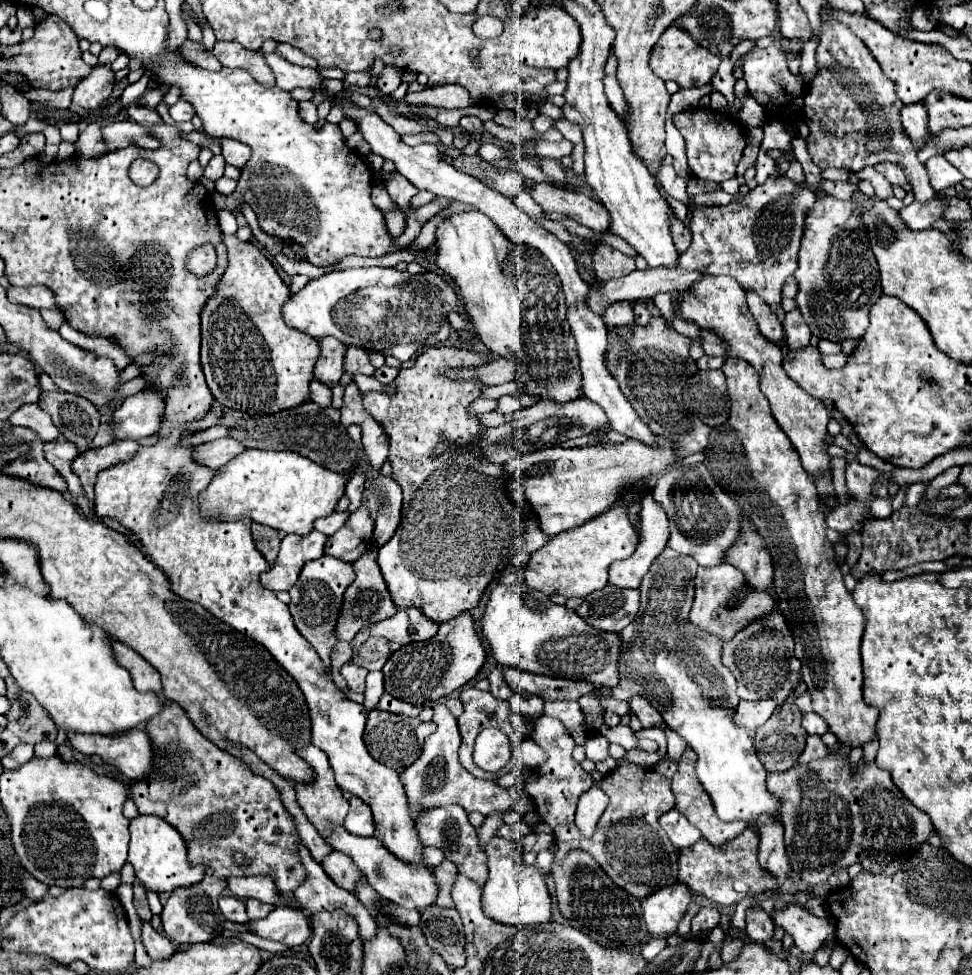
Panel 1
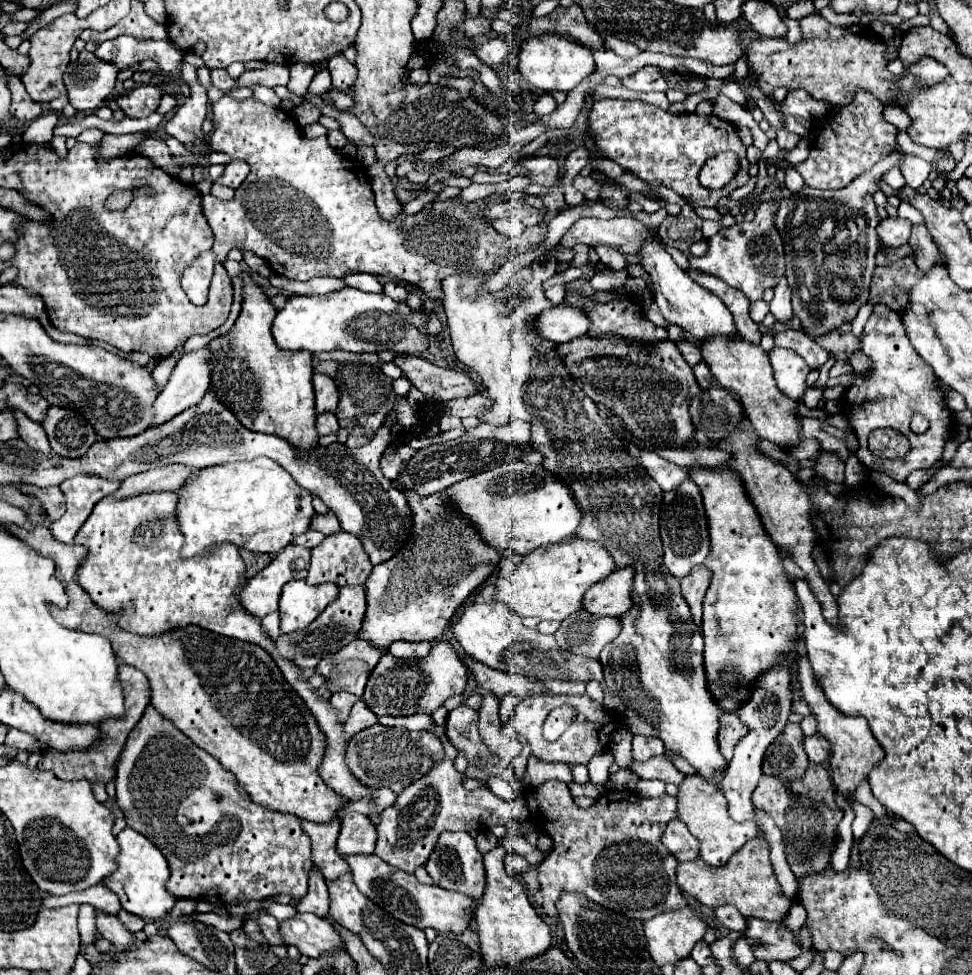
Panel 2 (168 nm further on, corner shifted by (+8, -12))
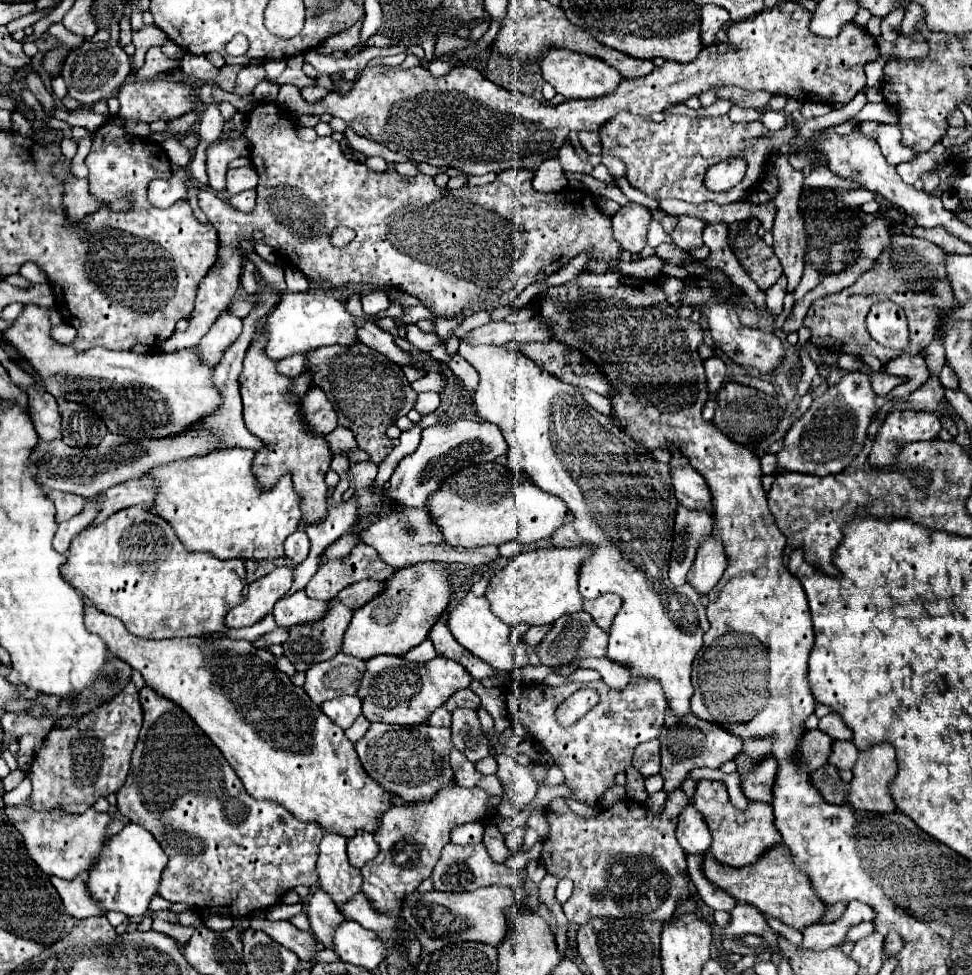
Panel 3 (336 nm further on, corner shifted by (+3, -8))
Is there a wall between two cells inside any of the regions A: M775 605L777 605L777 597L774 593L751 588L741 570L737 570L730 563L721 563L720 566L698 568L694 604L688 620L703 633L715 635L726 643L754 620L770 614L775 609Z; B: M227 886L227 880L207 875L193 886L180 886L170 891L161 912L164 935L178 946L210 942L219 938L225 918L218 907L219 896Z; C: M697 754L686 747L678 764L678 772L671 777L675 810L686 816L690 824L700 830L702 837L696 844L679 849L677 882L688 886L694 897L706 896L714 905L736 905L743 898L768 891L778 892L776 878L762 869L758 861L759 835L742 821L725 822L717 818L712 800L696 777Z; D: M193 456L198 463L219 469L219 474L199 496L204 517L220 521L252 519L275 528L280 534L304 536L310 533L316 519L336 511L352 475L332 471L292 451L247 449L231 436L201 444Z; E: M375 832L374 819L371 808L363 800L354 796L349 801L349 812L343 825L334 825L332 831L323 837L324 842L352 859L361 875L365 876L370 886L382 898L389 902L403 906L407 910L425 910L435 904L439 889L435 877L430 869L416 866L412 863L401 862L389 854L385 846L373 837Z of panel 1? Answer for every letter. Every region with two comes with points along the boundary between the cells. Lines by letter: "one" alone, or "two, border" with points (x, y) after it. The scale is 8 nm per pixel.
A: one
B: one
C: two, border (746, 826), (738, 835), (721, 845), (713, 845), (702, 837)
D: two, border (246, 449), (232, 457), (218, 468)
E: two, border (343, 825), (350, 833), (360, 836), (372, 836)

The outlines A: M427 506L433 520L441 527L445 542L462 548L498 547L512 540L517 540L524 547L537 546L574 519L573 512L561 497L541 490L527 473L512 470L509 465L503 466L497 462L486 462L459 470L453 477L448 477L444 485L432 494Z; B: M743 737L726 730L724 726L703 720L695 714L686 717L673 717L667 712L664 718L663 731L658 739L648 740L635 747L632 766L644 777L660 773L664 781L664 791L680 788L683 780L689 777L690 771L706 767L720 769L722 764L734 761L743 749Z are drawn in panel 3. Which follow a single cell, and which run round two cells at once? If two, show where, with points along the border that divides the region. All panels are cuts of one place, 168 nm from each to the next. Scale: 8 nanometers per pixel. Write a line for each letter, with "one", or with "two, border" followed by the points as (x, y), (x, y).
A: one
B: two, border (658, 739), (660, 746), (660, 772)

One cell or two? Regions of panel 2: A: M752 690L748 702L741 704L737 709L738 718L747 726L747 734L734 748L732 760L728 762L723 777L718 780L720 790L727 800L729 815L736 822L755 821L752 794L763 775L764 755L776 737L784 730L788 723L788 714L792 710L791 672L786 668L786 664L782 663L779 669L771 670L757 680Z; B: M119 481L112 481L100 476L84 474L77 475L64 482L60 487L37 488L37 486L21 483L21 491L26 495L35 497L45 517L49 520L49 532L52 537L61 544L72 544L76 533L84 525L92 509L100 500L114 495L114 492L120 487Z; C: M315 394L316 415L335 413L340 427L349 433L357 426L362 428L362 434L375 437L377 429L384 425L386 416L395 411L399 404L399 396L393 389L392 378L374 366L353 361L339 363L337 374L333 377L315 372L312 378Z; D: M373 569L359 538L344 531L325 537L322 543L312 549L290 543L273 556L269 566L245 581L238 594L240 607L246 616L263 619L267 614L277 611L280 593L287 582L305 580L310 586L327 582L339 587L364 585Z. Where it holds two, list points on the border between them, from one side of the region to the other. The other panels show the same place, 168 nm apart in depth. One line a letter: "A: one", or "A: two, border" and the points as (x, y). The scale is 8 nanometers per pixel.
A: one
B: two, border (59, 487), (65, 497), (65, 510), (57, 519), (49, 523)
C: two, border (333, 377), (338, 393), (335, 412)
D: two, border (311, 549), (309, 564), (305, 579)

